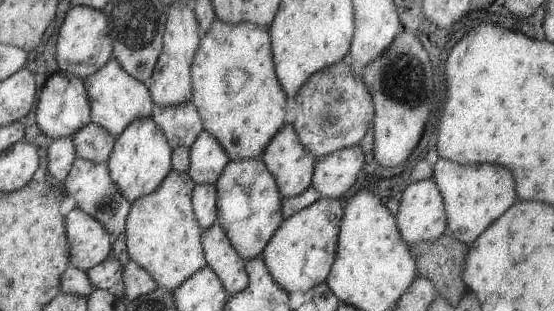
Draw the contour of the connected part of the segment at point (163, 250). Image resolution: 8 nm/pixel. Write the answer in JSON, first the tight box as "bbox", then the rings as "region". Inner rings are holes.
{"bbox":[124,169,206,292],"region":[[[171,169],[161,184],[152,193],[140,196],[130,202],[126,216],[124,235],[126,236],[126,251],[130,260],[134,260],[157,283],[158,287],[166,288],[169,292],[177,288],[191,273],[206,265],[200,234],[202,229],[195,218],[191,193],[194,182],[186,172]]]}

